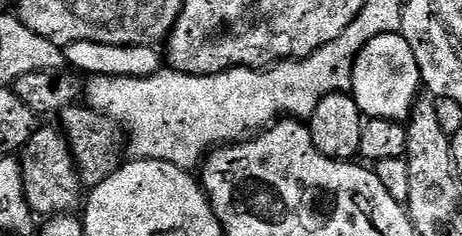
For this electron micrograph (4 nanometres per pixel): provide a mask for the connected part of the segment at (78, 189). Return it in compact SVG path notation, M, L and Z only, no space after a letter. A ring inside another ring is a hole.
M40 127L21 149L23 189L36 217L50 218L74 213L85 196L85 185L79 175L75 157L71 154L71 146L67 143L64 133L56 128Z

